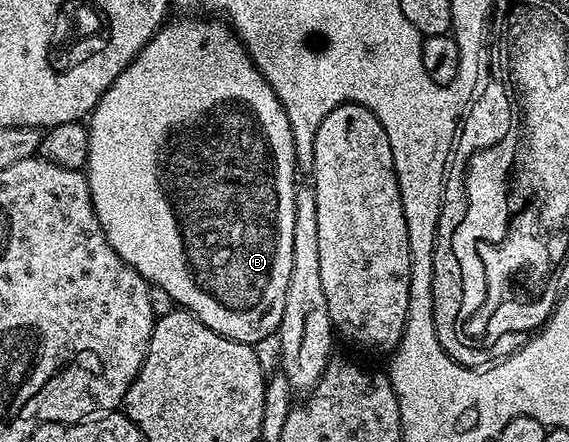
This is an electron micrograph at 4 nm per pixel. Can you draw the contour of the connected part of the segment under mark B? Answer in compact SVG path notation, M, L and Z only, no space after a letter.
M180 18L169 19L152 36L150 42L114 78L114 82L102 94L96 108L86 120L90 146L86 175L92 205L98 214L98 222L114 250L149 285L161 287L170 294L176 306L192 313L203 324L210 326L218 334L234 342L260 346L267 336L277 335L282 322L282 309L286 306L286 286L290 286L290 266L294 258L294 194L298 187L294 150L294 138L286 110L278 102L278 94L266 82L264 75L256 68L256 63L248 56L239 36L223 19Z

